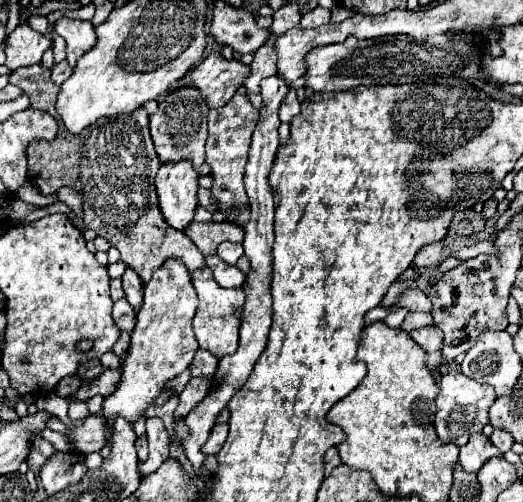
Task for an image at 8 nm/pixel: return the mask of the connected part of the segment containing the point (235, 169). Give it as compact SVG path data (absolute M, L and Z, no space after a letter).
M237 92L225 106L209 110L209 138L207 138L207 156L205 162L211 168L211 178L213 178L213 188L211 194L219 206L219 210L227 216L235 216L235 222L239 226L245 226L251 218L249 210L249 196L245 192L245 164L247 164L247 152L249 152L249 142L253 136L253 130L259 120L259 110L251 106L247 100L247 94Z

